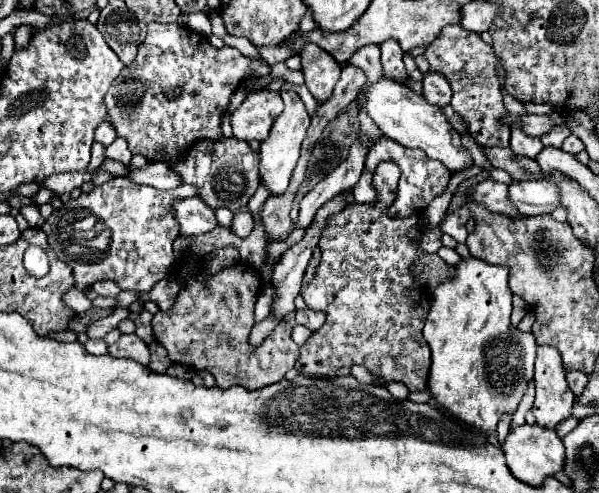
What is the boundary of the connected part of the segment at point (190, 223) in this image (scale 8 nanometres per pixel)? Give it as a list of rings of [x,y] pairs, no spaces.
[[[198,196],[174,202],[174,216],[180,222],[180,232],[188,236],[206,234],[218,226],[216,214]]]

